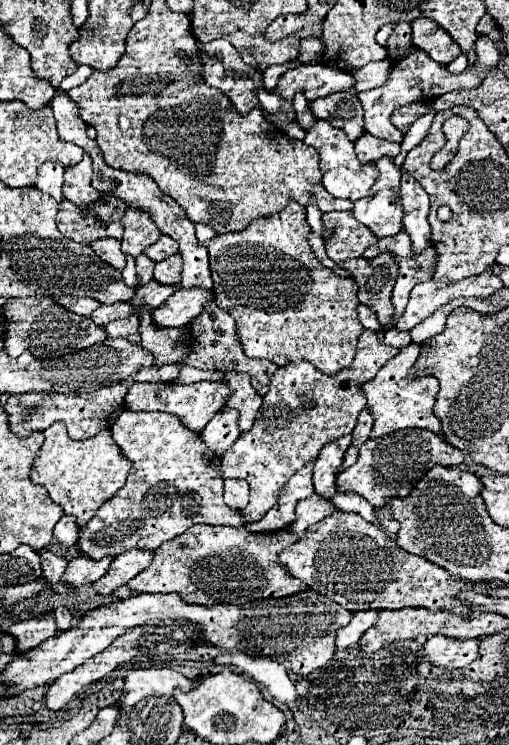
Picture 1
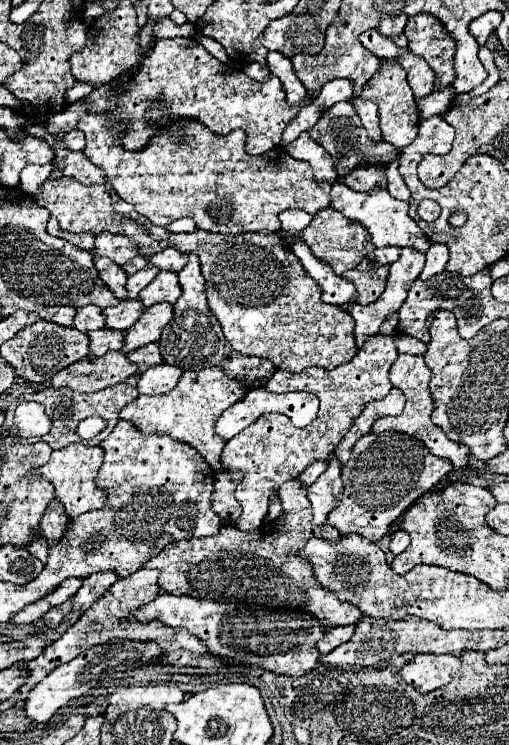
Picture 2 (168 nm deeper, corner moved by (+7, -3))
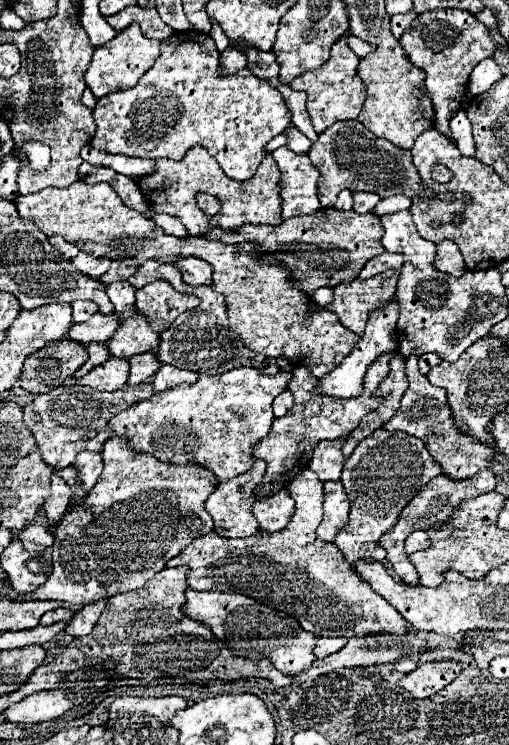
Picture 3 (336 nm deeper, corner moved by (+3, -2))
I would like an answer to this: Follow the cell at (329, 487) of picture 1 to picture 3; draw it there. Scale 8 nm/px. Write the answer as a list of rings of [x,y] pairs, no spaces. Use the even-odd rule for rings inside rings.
[[[324,482],[324,518],[316,530],[318,538],[326,542],[334,542],[338,528],[342,528],[348,520],[350,500],[340,482]]]

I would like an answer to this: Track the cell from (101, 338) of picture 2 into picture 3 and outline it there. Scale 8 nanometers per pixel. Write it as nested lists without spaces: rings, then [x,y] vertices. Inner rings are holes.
[[[90,342],[90,344],[88,344],[88,356],[90,356],[90,360],[88,360],[82,368],[76,370],[74,378],[84,376],[86,372],[90,372],[90,370],[92,370],[94,366],[98,366],[98,364],[104,364],[104,362],[110,358],[110,352],[108,352],[108,346],[106,346],[106,344],[102,344],[102,342]]]

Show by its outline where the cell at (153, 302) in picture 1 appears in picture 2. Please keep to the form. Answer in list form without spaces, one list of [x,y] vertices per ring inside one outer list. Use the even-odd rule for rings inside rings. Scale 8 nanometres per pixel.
[[[126,299],[120,301],[116,307],[104,309],[104,317],[106,317],[106,329],[118,329],[118,331],[126,331],[128,327],[132,327],[138,317],[142,315],[144,305],[140,299]]]

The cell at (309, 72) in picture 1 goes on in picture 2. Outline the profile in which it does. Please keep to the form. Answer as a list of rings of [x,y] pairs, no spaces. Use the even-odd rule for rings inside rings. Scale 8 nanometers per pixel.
[[[176,37],[176,39],[158,39],[152,47],[152,51],[144,57],[142,67],[136,71],[136,75],[132,77],[132,81],[128,83],[128,87],[120,87],[120,91],[114,91],[110,85],[102,85],[96,87],[90,95],[82,97],[80,101],[72,103],[64,113],[56,113],[50,123],[46,125],[48,133],[58,135],[68,133],[72,129],[76,129],[80,115],[82,113],[108,113],[110,117],[114,117],[116,121],[122,121],[124,125],[128,125],[128,129],[122,135],[122,149],[132,151],[132,149],[144,149],[152,137],[156,137],[160,127],[170,125],[170,121],[178,121],[178,119],[196,119],[202,121],[214,135],[228,135],[234,129],[242,129],[246,131],[246,153],[252,155],[262,155],[274,147],[280,145],[280,137],[284,127],[298,115],[300,107],[288,107],[286,97],[284,97],[284,89],[282,83],[278,81],[278,77],[270,75],[266,77],[266,81],[254,81],[250,77],[246,77],[244,71],[228,71],[228,67],[224,63],[220,63],[218,59],[210,57],[210,53],[206,53],[206,49],[202,45],[198,45],[198,41],[194,39],[184,39],[184,37]]]

